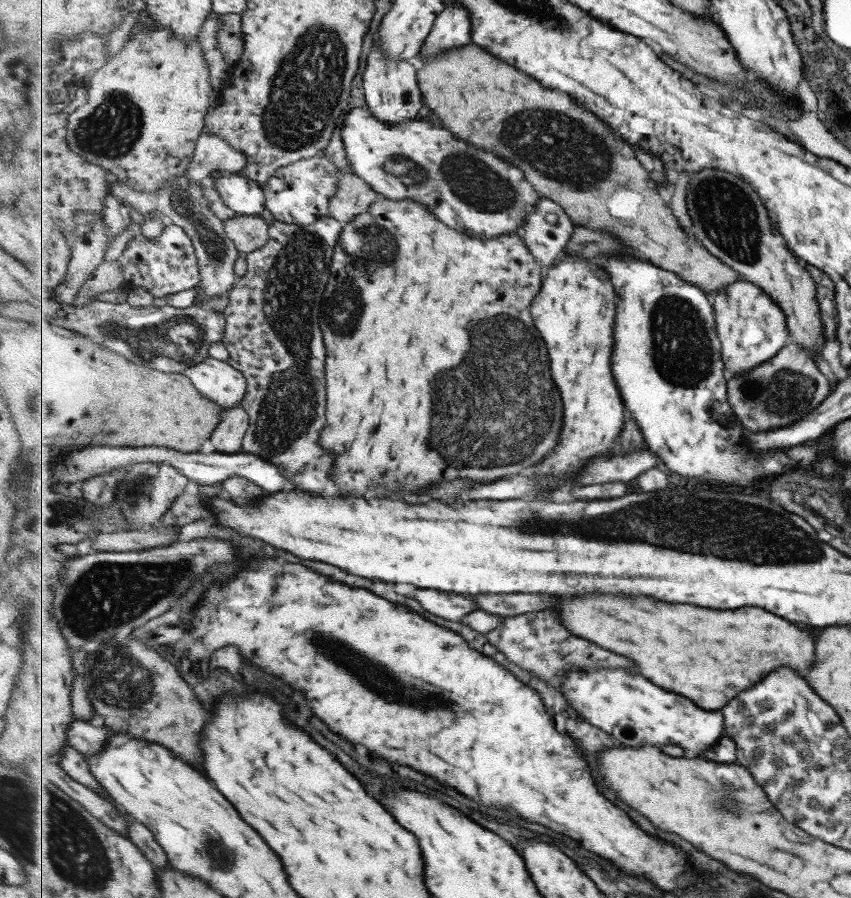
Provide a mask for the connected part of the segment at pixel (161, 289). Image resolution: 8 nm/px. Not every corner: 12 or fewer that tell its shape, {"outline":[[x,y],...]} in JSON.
{"outline":[[167,226],[128,242],[124,285],[155,298],[200,286],[194,241]]}

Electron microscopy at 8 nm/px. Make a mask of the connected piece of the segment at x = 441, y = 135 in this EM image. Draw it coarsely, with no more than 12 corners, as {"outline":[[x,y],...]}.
{"outline":[[367,106],[342,127],[352,172],[390,200],[491,238],[541,195],[517,165]]}

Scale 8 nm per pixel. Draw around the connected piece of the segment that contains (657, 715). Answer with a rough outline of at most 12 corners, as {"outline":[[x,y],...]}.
{"outline":[[571,669],[559,690],[627,746],[704,758],[723,712],[637,670]]}

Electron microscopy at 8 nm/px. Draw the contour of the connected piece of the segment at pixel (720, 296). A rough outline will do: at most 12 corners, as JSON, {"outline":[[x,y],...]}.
{"outline":[[747,279],[712,297],[729,376],[791,341],[787,315]]}

